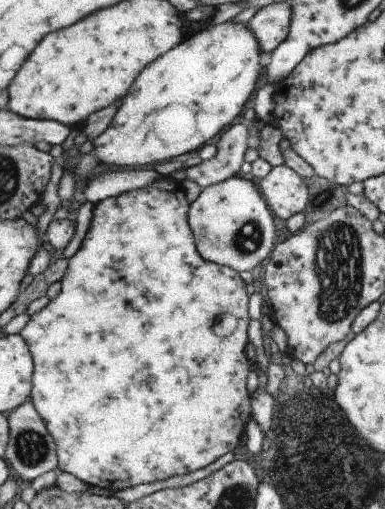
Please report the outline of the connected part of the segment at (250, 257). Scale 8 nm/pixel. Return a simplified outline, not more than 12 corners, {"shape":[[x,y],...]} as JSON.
{"shape":[[258,187],[204,188],[189,225],[202,257],[254,271],[274,245]]}

